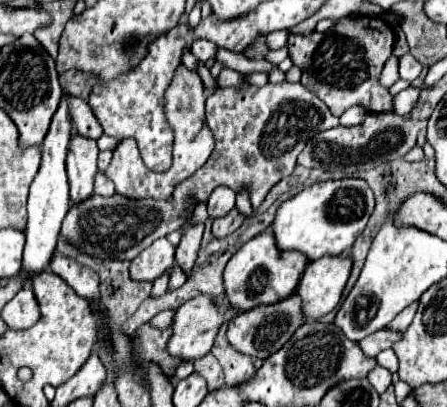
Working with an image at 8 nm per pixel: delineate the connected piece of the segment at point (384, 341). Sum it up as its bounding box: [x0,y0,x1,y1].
[360,328,402,356]

